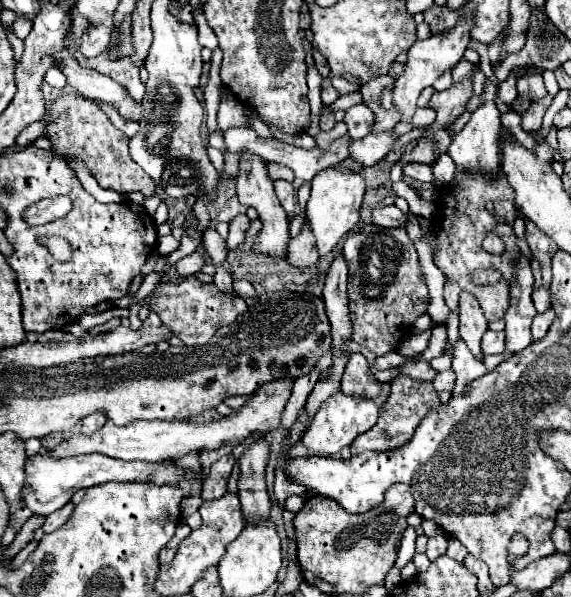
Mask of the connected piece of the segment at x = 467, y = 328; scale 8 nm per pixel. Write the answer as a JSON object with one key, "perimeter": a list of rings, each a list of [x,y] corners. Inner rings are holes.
{"perimeter":[[[461,292],[461,300],[459,300],[459,332],[461,332],[461,340],[469,346],[469,350],[473,352],[473,356],[477,360],[483,360],[483,352],[481,352],[481,338],[487,330],[487,320],[481,312],[479,302],[475,300],[475,296]]]}

